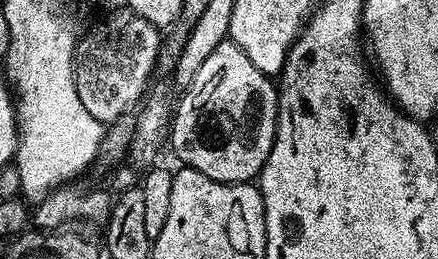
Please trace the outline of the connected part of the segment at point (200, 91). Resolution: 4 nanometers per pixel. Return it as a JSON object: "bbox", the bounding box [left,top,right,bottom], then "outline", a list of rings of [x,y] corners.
{"bbox":[168,39,278,185],"outline":[[[227,39],[224,43],[220,43],[220,47],[216,47],[216,51],[212,51],[212,55],[208,55],[208,60],[202,64],[200,71],[196,71],[196,79],[192,79],[192,83],[181,96],[182,102],[176,105],[173,110],[172,124],[168,130],[169,148],[174,148],[175,155],[182,160],[181,164],[185,168],[195,169],[204,175],[208,175],[208,179],[216,179],[229,185],[253,182],[258,174],[262,172],[264,163],[268,159],[268,151],[272,151],[272,143],[274,142],[276,119],[278,118],[278,91],[275,82],[271,78],[265,77],[260,71],[260,67],[255,67],[252,59],[248,59],[248,55],[244,55],[244,51],[240,51],[240,47],[236,47],[234,41]]]}

